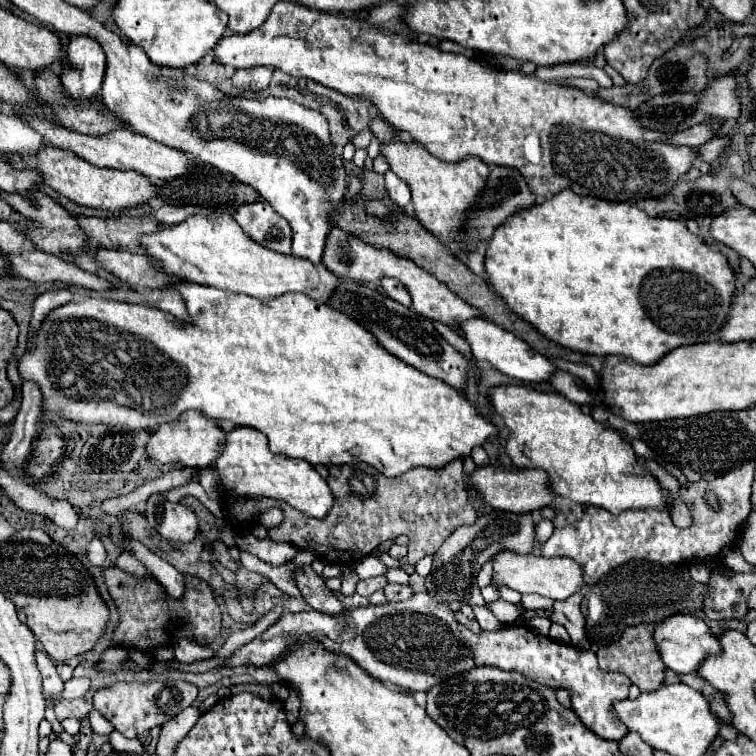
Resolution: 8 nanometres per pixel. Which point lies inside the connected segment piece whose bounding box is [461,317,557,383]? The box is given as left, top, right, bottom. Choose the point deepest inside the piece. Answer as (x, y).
(505, 351)

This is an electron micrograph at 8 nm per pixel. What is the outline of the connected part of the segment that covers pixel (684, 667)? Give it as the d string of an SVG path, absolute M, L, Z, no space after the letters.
M673 615L669 619L665 619L661 625L657 625L655 629L655 643L659 645L663 663L667 665L667 669L683 675L683 673L695 673L701 663L705 661L705 657L711 655L719 655L721 643L717 639L717 635L707 627L707 623L695 615Z

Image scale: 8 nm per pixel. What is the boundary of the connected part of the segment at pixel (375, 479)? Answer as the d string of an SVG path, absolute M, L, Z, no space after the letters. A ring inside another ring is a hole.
M451 461L441 471L431 471L425 467L411 469L399 477L387 479L377 469L367 465L343 465L343 469L329 469L327 485L333 491L335 503L327 517L311 519L291 505L277 499L255 499L241 497L227 489L221 489L219 501L223 507L223 519L233 529L245 529L251 517L261 517L263 511L271 507L283 509L283 521L269 529L271 541L285 541L297 549L313 551L325 563L339 567L353 567L357 561L373 553L381 543L395 539L399 535L409 537L407 560L415 565L421 557L437 553L443 541L461 525L473 525L477 513L467 497L467 485L463 475L463 463ZM231 513L231 515L229 515Z

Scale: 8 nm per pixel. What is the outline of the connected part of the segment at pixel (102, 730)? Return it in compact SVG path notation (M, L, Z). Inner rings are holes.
M95 709L89 713L89 721L91 721L93 731L99 733L99 735L109 735L113 731L113 725L103 715L99 715Z

